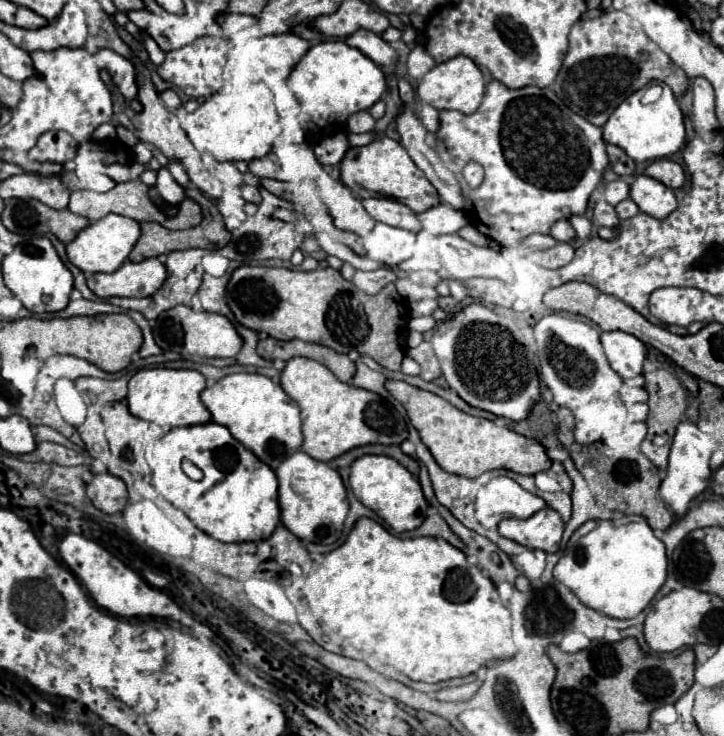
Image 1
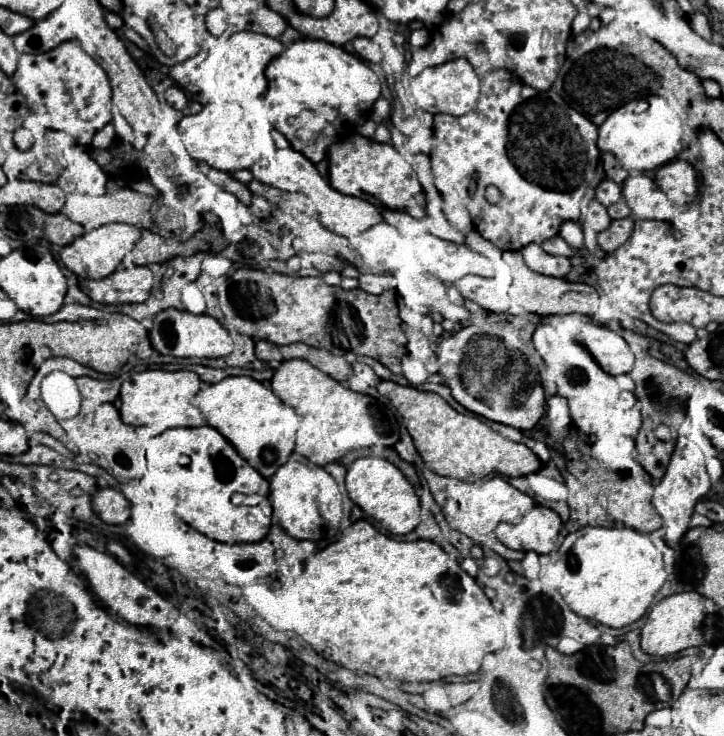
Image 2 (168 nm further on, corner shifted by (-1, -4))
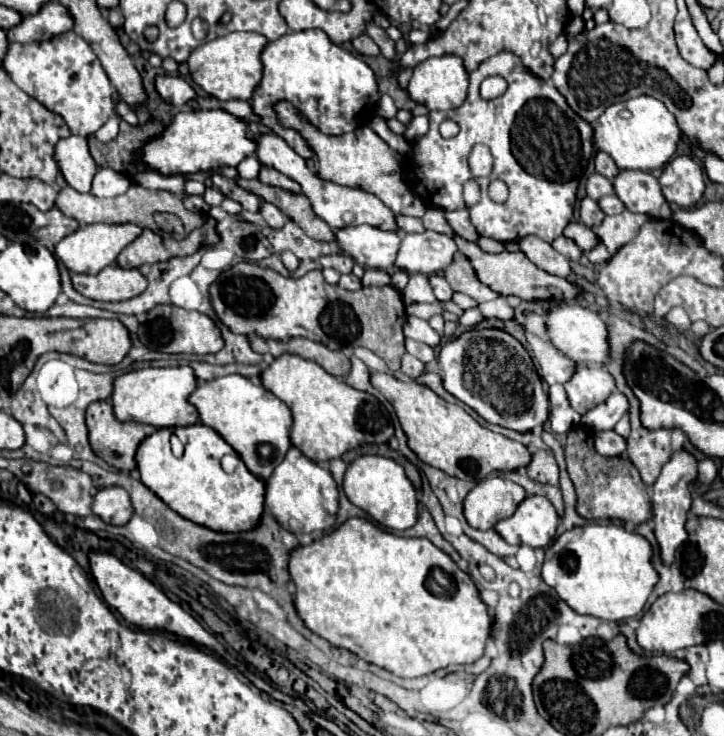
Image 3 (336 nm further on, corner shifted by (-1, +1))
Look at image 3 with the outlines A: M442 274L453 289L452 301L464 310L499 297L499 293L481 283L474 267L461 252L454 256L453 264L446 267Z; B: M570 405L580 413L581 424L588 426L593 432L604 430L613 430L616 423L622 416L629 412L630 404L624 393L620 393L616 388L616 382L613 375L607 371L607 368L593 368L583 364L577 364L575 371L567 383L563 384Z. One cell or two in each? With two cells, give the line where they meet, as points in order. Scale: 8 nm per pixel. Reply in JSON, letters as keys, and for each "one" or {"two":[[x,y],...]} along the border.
{"A":{"two":[[453,292],[464,292],[471,296],[478,304]]},"B":{"two":[[616,390],[598,404],[581,416]]}}

